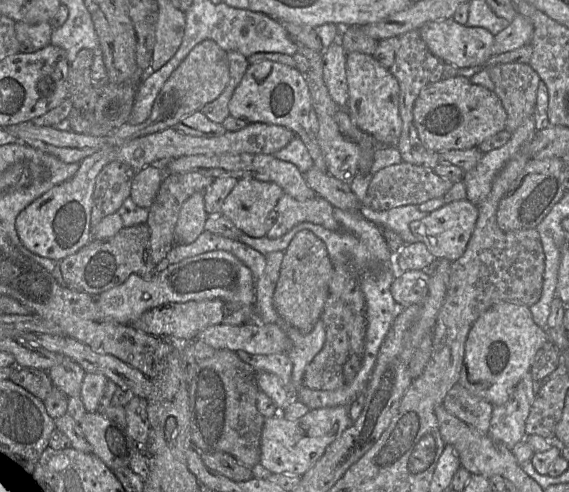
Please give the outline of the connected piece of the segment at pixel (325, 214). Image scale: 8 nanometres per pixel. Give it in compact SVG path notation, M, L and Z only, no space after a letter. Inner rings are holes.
M283 193L275 207L275 220L266 236L276 239L302 222L312 222L331 231L341 230L340 224L333 216L333 205L326 199L315 196L299 201Z

